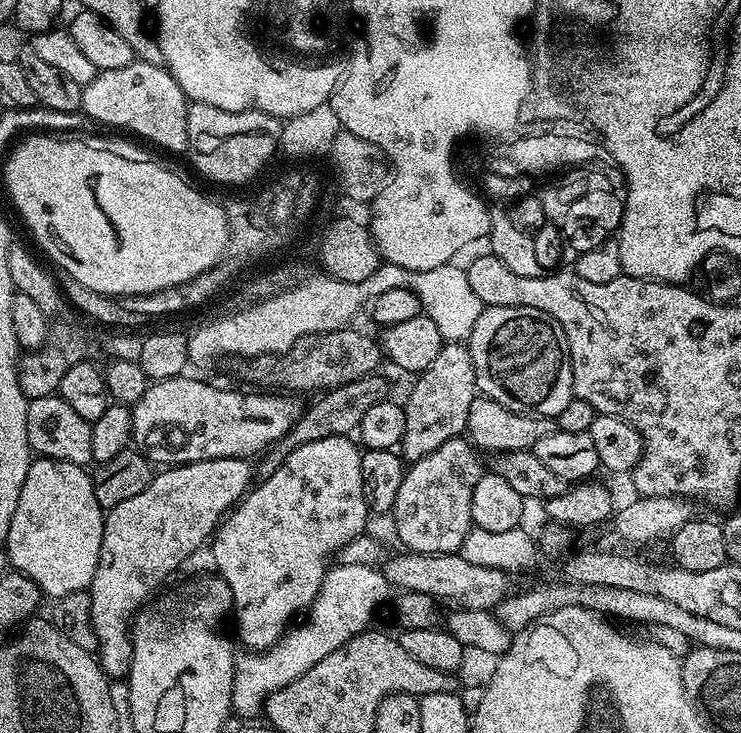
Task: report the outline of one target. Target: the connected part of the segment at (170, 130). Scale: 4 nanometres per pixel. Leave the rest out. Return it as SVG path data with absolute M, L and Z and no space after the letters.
M133 59L118 70L97 71L89 84L83 85L80 103L83 115L97 120L102 126L125 128L168 152L183 153L188 146L186 114L189 101L167 67Z

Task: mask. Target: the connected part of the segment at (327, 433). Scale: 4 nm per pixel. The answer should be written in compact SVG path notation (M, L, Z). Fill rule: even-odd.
M380 375L363 376L354 382L346 382L337 388L321 391L315 397L317 400L309 408L305 407L301 411L292 429L278 441L279 447L291 450L306 442L318 442L318 438L351 437L359 429L362 417L366 415L366 410L370 410L370 406L378 406L378 402L389 399L388 380Z

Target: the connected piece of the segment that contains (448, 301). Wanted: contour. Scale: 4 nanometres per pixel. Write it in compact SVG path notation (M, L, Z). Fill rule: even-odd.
M387 262L381 263L376 273L364 280L360 284L354 282L342 282L338 278L327 274L312 274L308 280L303 281L300 285L294 286L293 289L287 289L284 292L276 292L267 299L258 304L249 304L242 307L241 312L236 312L233 316L224 316L221 320L212 320L209 324L204 324L196 333L188 336L188 362L189 365L204 368L207 364L215 362L219 356L236 356L235 358L251 358L254 356L266 356L269 354L279 354L290 350L290 346L294 346L294 342L298 342L298 338L309 336L315 332L329 332L335 328L345 327L356 316L356 311L360 307L367 305L378 294L382 294L391 288L406 288L409 292L413 292L420 299L420 306L423 315L430 318L430 322L434 322L434 326L438 326L438 334L441 341L444 342L464 342L474 330L474 322L478 322L478 314L482 314L482 310L486 307L480 301L478 294L474 294L474 290L468 281L468 273L463 267L459 268L459 263L449 262L442 266L434 266L425 272L411 272L397 264Z

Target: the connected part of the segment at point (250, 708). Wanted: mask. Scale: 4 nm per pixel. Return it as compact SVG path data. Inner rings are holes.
M342 563L329 567L323 582L320 583L320 589L314 598L312 607L307 609L306 615L299 621L301 624L297 623L295 626L289 627L281 636L280 643L275 644L267 652L248 650L243 653L245 656L241 660L239 657L235 661L236 673L232 679L232 712L240 716L259 717L264 707L264 699L270 694L274 694L274 690L294 682L294 678L302 678L302 674L306 674L306 670L310 670L310 666L322 662L322 658L326 658L326 654L334 654L334 650L338 650L338 646L350 642L350 638L365 631L371 625L368 623L371 622L372 615L387 602L388 592L390 593L390 585L379 567L371 564L346 566Z

